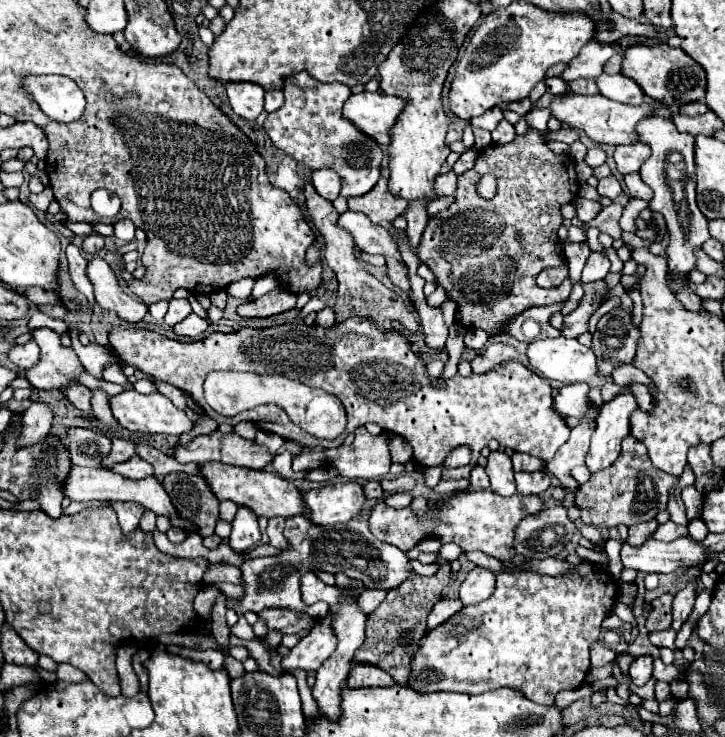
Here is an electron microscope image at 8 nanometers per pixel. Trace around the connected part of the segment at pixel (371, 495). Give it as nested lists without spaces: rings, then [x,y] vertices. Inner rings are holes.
[[[370,480],[366,486],[364,486],[364,494],[368,500],[382,500],[384,498],[384,490],[380,486],[380,482],[376,480]]]

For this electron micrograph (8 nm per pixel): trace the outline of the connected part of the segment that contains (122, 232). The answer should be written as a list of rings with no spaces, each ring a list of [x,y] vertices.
[[[120,220],[114,224],[114,236],[124,242],[134,240],[134,232],[136,232],[136,226],[132,220]]]

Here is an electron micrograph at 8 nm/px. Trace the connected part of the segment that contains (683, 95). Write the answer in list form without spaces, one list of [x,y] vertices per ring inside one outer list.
[[[668,44],[630,46],[622,60],[622,74],[636,80],[644,88],[646,96],[668,102],[672,110],[690,102],[704,100],[706,96],[706,70],[696,60],[692,60],[682,48],[672,48]]]

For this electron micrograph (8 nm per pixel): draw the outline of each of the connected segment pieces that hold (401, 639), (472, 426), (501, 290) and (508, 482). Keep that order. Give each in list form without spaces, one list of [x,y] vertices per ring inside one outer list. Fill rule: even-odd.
[[[436,554],[436,564],[438,564],[438,572],[434,576],[422,576],[416,570],[410,570],[408,578],[398,588],[390,590],[386,600],[372,614],[368,614],[366,638],[364,644],[354,654],[354,664],[378,666],[384,672],[388,672],[396,684],[408,686],[412,674],[410,662],[414,654],[420,650],[420,642],[426,636],[426,632],[444,624],[462,608],[462,602],[456,598],[442,600],[442,590],[452,582],[452,570],[450,570],[450,562],[442,560],[440,554]],[[426,618],[428,618],[428,628],[426,628]]]
[[[296,318],[292,324],[272,328],[240,328],[230,334],[214,332],[198,342],[170,340],[138,324],[128,324],[114,326],[108,338],[110,352],[122,366],[134,366],[154,380],[184,390],[218,423],[235,426],[238,422],[256,422],[260,430],[300,442],[306,448],[335,448],[342,446],[344,438],[352,434],[354,428],[376,422],[384,430],[404,438],[414,450],[414,462],[420,466],[438,466],[454,446],[468,444],[474,454],[472,462],[458,470],[446,470],[442,480],[470,478],[470,470],[478,464],[480,452],[490,440],[548,462],[570,436],[564,418],[552,410],[552,388],[548,380],[522,362],[500,364],[490,372],[472,374],[468,378],[460,374],[448,380],[430,378],[426,362],[420,354],[412,352],[408,336],[398,330],[378,328],[372,318],[350,318],[332,328],[322,328],[320,324],[308,326],[302,318]],[[212,370],[282,374],[310,388],[328,390],[346,406],[348,430],[334,440],[320,440],[298,428],[284,408],[280,410],[280,406],[274,404],[262,404],[238,416],[220,416],[208,406],[202,390],[206,374]]]
[[[530,130],[526,136],[516,136],[510,144],[504,144],[504,146],[492,144],[484,148],[476,158],[474,168],[458,176],[458,190],[454,196],[456,196],[456,202],[448,210],[428,220],[428,226],[424,230],[424,236],[416,254],[436,274],[438,284],[442,284],[448,290],[450,298],[454,298],[460,304],[462,312],[456,318],[458,324],[482,328],[488,334],[496,334],[512,316],[532,306],[548,306],[548,304],[566,300],[570,296],[572,284],[566,280],[568,264],[558,266],[562,262],[562,256],[556,250],[557,232],[563,221],[561,206],[566,202],[572,202],[578,196],[578,178],[574,170],[574,160],[570,156],[554,154],[544,144],[540,132]],[[490,172],[498,176],[498,192],[494,194],[494,198],[486,200],[478,194],[476,186],[480,178]]]
[[[500,450],[490,452],[486,472],[490,476],[492,492],[502,494],[502,496],[512,496],[516,492],[516,482],[514,482],[514,470],[512,470],[510,456],[506,456]]]

